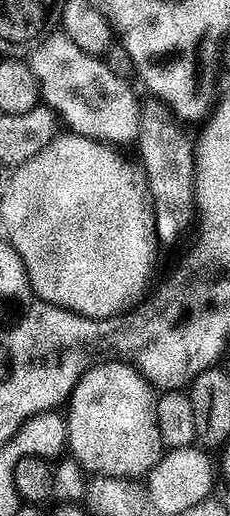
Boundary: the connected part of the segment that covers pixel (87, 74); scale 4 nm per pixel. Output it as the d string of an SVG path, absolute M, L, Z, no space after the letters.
M52 33L31 51L26 62L40 86L43 106L54 111L71 134L109 145L135 144L140 135L141 100L136 100L133 84L113 73L101 56L82 53L70 37Z

